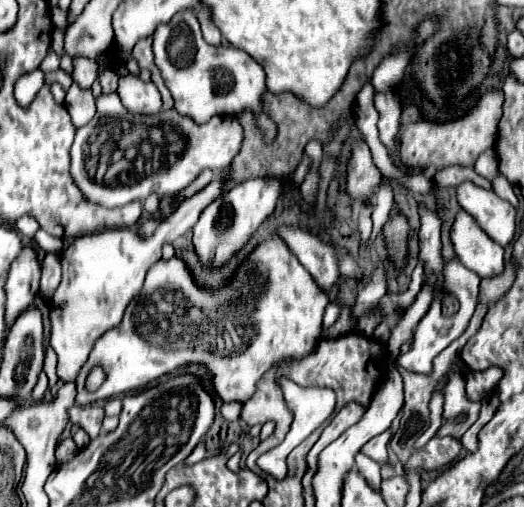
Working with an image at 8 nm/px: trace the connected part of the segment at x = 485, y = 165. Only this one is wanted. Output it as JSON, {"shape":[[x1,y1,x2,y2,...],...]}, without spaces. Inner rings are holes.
{"shape":[[492,148,478,156,478,160,474,164,474,170,480,172,484,178,490,178,490,176,498,174,498,160,496,160,496,154,494,154]]}

